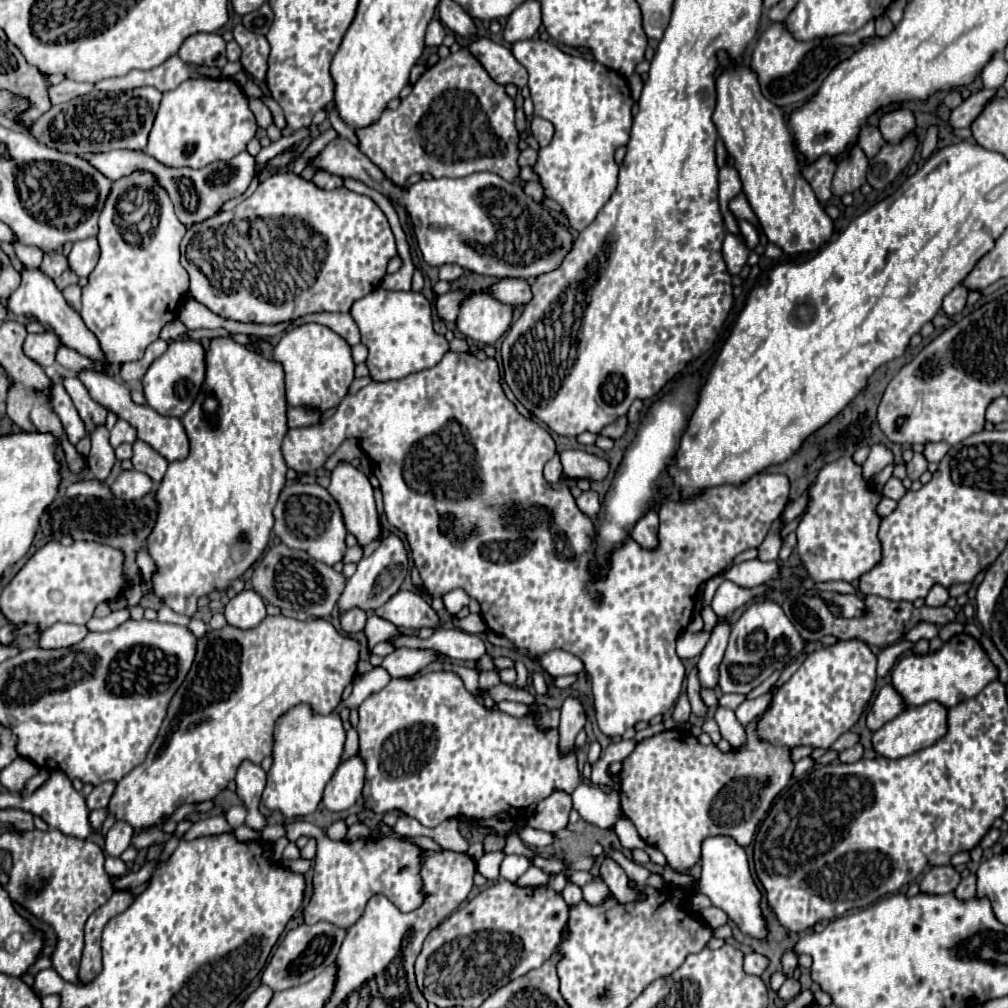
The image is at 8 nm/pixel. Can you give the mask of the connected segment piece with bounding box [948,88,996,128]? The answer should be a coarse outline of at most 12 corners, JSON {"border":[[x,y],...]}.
{"border":[[978,90],[950,112],[950,128],[968,128],[996,90]]}

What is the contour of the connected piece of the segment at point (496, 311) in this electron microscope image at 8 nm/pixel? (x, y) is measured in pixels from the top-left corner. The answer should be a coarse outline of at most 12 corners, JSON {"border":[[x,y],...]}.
{"border":[[490,294],[462,302],[458,330],[494,344],[512,322],[510,306]]}

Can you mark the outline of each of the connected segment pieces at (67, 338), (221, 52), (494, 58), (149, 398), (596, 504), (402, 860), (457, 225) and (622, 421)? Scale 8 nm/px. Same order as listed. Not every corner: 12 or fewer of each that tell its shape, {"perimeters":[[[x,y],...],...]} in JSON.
{"perimeters":[[[24,266],[8,298],[16,316],[32,314],[68,348],[106,362],[98,340],[68,306],[54,280]],[[194,34],[178,56],[192,66],[226,66],[218,34]],[[484,38],[470,54],[502,86],[528,84],[526,68],[508,48]],[[174,340],[142,378],[146,404],[182,418],[204,382],[204,348]],[[594,490],[582,492],[576,498],[578,508],[596,516],[600,500]],[[316,838],[306,924],[350,928],[374,894],[420,906],[422,848],[382,838],[334,842]],[[342,136],[312,162],[412,218],[430,266],[538,278],[574,248],[492,172],[406,190]],[[622,416],[602,434],[610,436],[612,440],[626,432],[628,428],[628,418]]]}

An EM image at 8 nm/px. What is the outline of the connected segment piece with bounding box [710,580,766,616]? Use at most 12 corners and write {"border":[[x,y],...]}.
{"border":[[726,580],[710,606],[716,616],[730,616],[752,596],[766,594],[766,586],[740,588]]}

